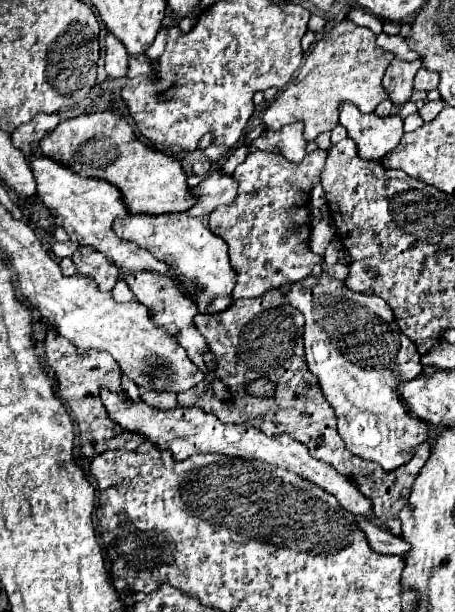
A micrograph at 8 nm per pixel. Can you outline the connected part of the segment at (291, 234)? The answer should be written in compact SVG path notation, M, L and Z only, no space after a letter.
M316 149L316 151L308 153L308 155L304 157L304 161L302 161L302 163L296 163L296 165L288 163L282 155L276 155L276 153L268 155L268 153L258 153L258 151L256 151L256 153L248 155L242 165L236 167L234 175L236 175L236 179L240 179L240 195L236 197L236 201L234 201L232 205L218 207L216 211L210 213L210 229L212 229L218 237L222 237L222 239L228 243L228 247L230 247L230 263L232 263L236 275L238 275L238 283L236 283L236 287L234 287L234 299L260 297L260 295L264 295L264 293L270 291L270 289L284 289L286 285L292 285L292 283L298 283L300 279L306 279L306 277L312 273L312 267L314 267L316 263L322 263L322 257L312 253L308 241L310 241L310 225L312 225L312 223L310 223L310 191L312 191L312 187L316 187L316 185L320 183L320 171L322 171L322 167L324 167L324 159L326 159L326 151L322 151L322 149Z

